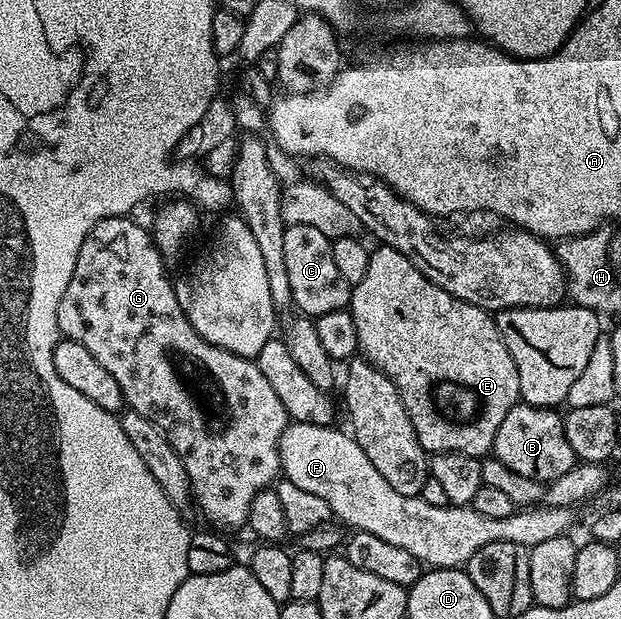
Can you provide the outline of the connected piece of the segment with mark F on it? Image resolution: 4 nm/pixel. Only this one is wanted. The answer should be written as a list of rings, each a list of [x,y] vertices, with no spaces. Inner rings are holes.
[[[296,421],[288,424],[287,429],[279,440],[279,467],[282,476],[288,481],[297,483],[304,491],[310,491],[312,495],[318,495],[320,499],[325,499],[329,503],[332,514],[344,526],[352,525],[352,530],[369,535],[377,535],[377,539],[385,539],[385,543],[393,543],[393,547],[401,547],[409,551],[424,566],[437,569],[453,569],[466,566],[467,560],[485,543],[521,543],[525,546],[545,543],[545,539],[557,539],[568,532],[571,525],[572,510],[565,507],[553,507],[546,503],[530,509],[519,509],[509,519],[489,519],[481,515],[481,511],[471,508],[470,505],[434,505],[425,503],[422,495],[410,497],[401,495],[401,491],[393,491],[385,479],[369,463],[369,455],[361,451],[361,447],[355,441],[350,432],[335,429],[331,425],[310,425]]]

